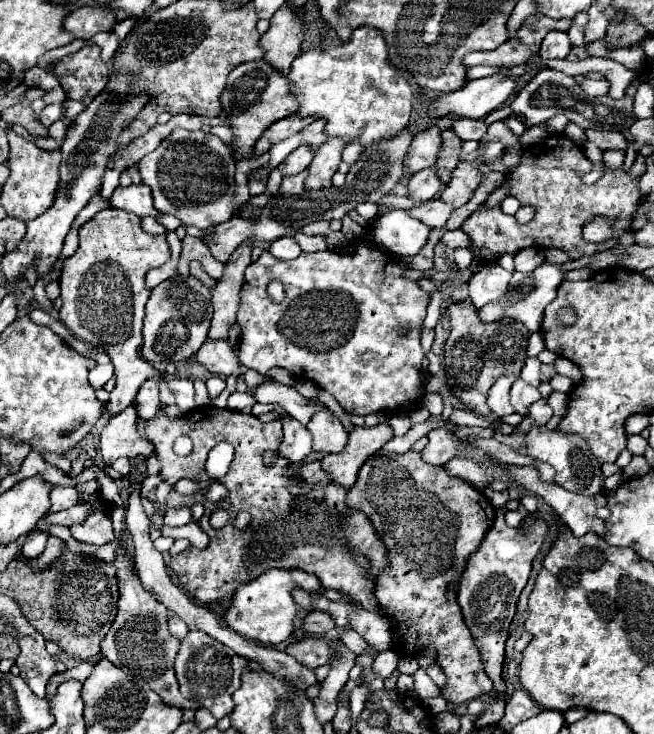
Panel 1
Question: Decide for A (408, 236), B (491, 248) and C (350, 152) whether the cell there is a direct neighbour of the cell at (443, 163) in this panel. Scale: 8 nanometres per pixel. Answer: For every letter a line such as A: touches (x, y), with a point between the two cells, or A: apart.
A: apart
B: apart
C: apart

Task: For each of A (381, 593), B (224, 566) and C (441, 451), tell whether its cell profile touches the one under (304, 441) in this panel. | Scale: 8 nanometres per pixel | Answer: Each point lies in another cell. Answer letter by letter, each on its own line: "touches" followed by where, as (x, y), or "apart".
A: apart
B: touches (283, 434)
C: apart

